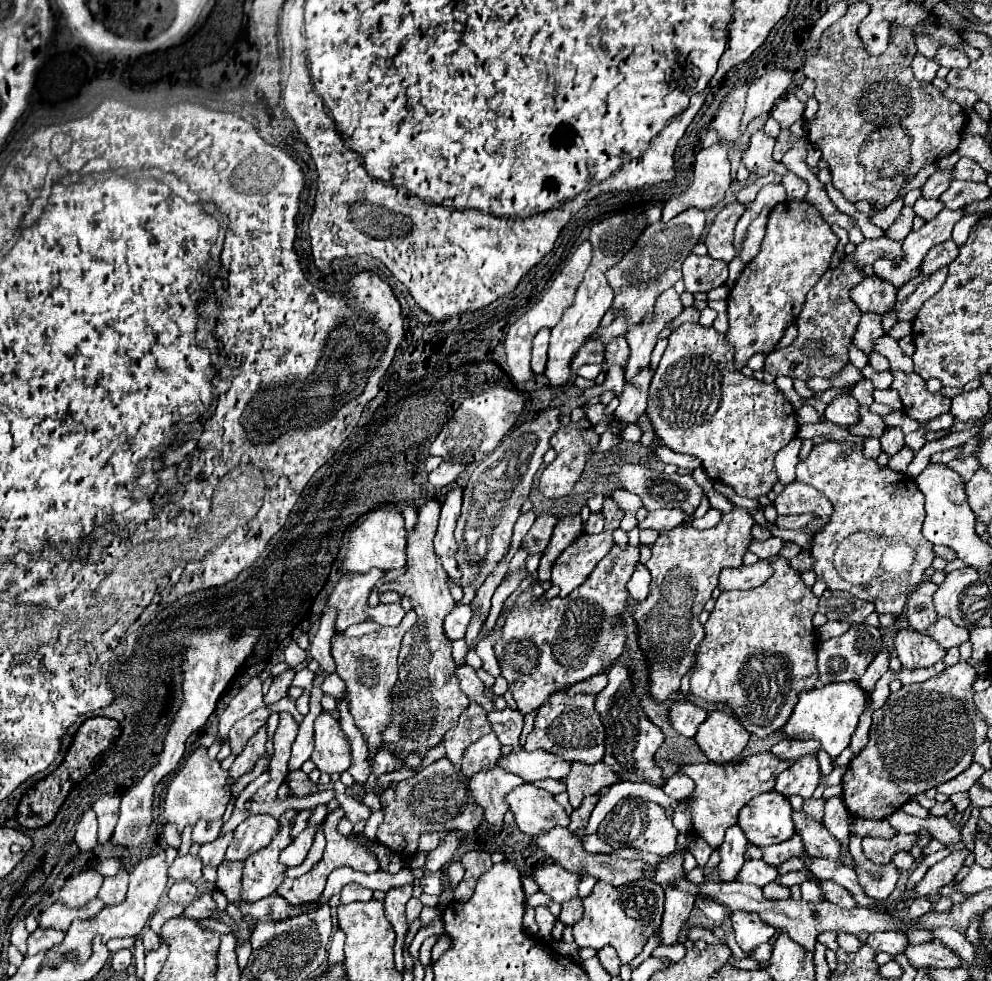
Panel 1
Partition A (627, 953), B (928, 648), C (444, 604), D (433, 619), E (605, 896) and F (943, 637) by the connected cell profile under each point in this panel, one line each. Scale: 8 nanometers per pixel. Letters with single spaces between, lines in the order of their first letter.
A E
B
C D
F

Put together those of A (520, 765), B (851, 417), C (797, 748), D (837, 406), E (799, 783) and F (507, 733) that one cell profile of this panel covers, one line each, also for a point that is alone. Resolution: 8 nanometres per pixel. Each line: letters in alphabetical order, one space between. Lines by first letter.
A
B D
C
E
F

